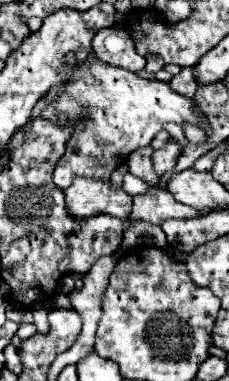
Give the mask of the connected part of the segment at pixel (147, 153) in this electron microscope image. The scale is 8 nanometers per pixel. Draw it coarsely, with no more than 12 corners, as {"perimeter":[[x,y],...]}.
{"perimeter":[[151,146],[131,152],[127,168],[151,186],[159,184],[153,172]]}

